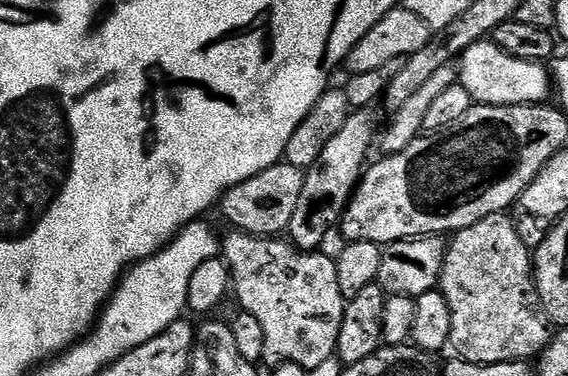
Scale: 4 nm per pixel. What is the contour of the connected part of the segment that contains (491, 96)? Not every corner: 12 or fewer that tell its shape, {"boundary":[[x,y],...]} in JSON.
{"boundary":[[487,38],[457,61],[475,104],[544,104],[545,63],[512,58]]}

